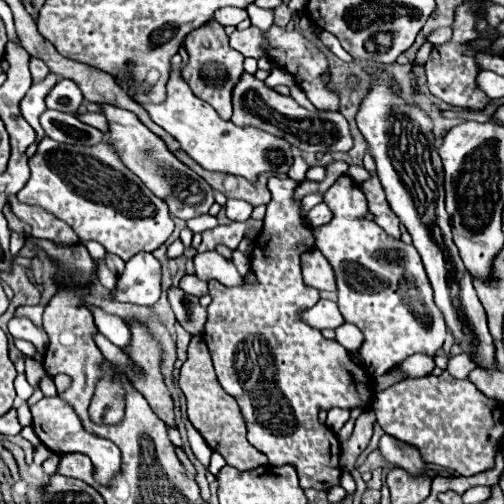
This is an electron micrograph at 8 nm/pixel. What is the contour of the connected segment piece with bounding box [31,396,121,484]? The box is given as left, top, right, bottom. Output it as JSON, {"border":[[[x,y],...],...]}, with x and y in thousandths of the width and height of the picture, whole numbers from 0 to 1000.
{"border":[[[117,786],[113,790],[81,790],[73,802],[62,806],[62,821],[65,821],[65,853],[93,889],[101,889],[113,901],[121,901],[121,897],[125,901],[133,901],[133,897],[173,901],[188,929],[188,940],[185,940],[188,952],[196,960],[220,960],[220,952],[228,948],[228,940],[240,929],[240,897],[220,873],[192,869],[192,865],[169,857],[149,813],[133,798],[125,798]]]}

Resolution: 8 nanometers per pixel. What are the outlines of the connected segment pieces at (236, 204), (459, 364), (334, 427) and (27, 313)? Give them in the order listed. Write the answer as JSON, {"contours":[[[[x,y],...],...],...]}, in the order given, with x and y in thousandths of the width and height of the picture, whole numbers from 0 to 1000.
{"contours":[[[[450,397],[450,405],[446,405],[446,417],[450,417],[450,433],[482,440],[482,437],[498,433],[502,409],[498,409],[494,401],[482,401],[482,397]]],[[[911,702],[911,706],[891,710],[891,722],[887,722],[883,734],[887,734],[895,746],[903,746],[903,750],[927,754],[931,742],[942,734],[942,722],[938,722],[938,714],[935,714],[927,702]]],[[[653,813],[653,825],[649,825],[649,837],[645,841],[649,841],[649,849],[657,857],[669,861],[688,833],[692,833],[692,817],[688,813]]],[[[73,603],[73,607],[38,607],[38,611],[30,615],[30,627],[34,627],[34,631],[58,631],[73,651],[85,655],[81,623],[85,623],[85,607],[81,607],[81,603]]]]}

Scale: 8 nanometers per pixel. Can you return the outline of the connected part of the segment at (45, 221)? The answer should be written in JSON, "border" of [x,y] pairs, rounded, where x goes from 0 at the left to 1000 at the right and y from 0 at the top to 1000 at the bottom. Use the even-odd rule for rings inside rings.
{"border":[[[30,389],[18,393],[18,405],[22,405],[22,417],[26,425],[62,448],[62,468],[69,472],[93,472],[93,476],[109,476],[113,484],[145,484],[145,480],[157,480],[157,472],[149,468],[149,460],[125,444],[121,437],[113,437],[109,429],[101,429],[97,421],[81,417],[81,413],[62,413],[54,405],[38,405]]]}

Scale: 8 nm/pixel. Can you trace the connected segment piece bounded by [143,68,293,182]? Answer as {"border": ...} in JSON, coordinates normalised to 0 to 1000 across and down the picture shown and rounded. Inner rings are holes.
{"border":[[[347,135],[331,163],[331,198],[323,206],[292,206],[284,214],[296,222],[300,238],[308,238],[319,254],[347,270],[359,294],[379,313],[387,313],[407,337],[466,345],[490,353],[494,361],[506,361],[522,341],[565,345],[581,325],[577,286],[569,286],[569,278],[538,270],[534,262],[510,254],[474,254],[450,238],[438,238],[419,206],[403,202],[371,175]]]}

